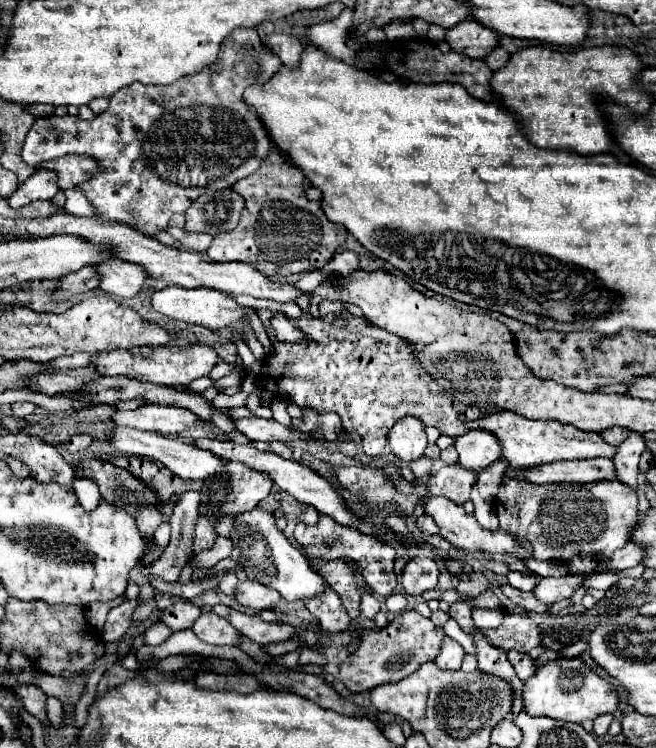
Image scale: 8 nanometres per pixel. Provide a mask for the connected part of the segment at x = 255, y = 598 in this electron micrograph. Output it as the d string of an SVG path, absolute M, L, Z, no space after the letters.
M245 580L239 582L235 588L235 600L239 606L251 608L251 610L267 610L273 608L279 602L279 594L273 588L267 588L259 584L257 580Z

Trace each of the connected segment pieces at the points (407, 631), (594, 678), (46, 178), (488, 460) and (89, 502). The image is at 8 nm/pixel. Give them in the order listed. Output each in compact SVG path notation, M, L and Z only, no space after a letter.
M405 610L397 614L383 630L363 630L363 642L359 650L341 664L341 680L353 694L367 692L387 682L399 682L411 672L419 670L421 664L433 662L441 650L443 638L443 628L437 628L429 618L423 618L413 610Z
M561 658L547 662L523 684L523 710L529 716L547 716L565 722L595 720L599 714L613 714L619 706L619 696L611 682L591 672L581 658Z
M35 170L31 178L27 178L11 196L9 196L9 206L11 208L21 208L27 206L35 200L51 200L57 194L57 182L53 180L53 172L41 172Z
M469 430L459 436L455 440L455 450L459 452L459 464L467 470L485 470L501 456L497 438L481 430Z
M75 474L75 480L73 480L73 490L79 498L79 504L85 508L85 510L91 510L91 508L97 508L99 504L99 490L97 490L97 484L93 484L93 480L85 480L85 478L77 478Z

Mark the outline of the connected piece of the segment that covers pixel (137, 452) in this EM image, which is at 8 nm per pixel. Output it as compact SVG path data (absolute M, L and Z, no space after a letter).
M115 426L111 432L109 442L115 446L115 450L119 454L125 456L141 456L141 458L153 458L159 460L163 466L167 466L173 474L185 478L185 480L205 480L209 478L213 472L219 472L223 468L221 458L213 456L207 450L201 450L193 444L185 444L179 438L167 438L161 436L157 432L147 432L147 430L137 430L137 428L129 428L129 426Z

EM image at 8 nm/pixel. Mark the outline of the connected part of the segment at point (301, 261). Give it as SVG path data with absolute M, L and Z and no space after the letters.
M271 148L255 174L233 184L233 190L245 200L241 220L233 232L213 238L207 258L211 262L247 262L267 278L321 270L343 250L347 230L329 222L319 202L309 202L305 198L303 182L303 172L287 164L281 154Z

